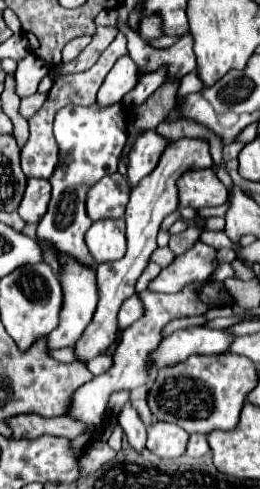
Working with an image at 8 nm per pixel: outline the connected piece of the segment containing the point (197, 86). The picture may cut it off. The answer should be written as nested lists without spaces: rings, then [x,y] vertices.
[[[197,70],[189,72],[189,76],[183,76],[181,80],[181,86],[179,86],[179,96],[185,96],[189,92],[197,92],[203,88],[203,82],[199,82],[199,76],[197,76]]]

